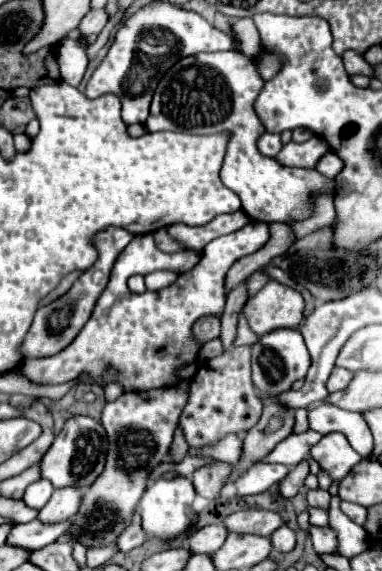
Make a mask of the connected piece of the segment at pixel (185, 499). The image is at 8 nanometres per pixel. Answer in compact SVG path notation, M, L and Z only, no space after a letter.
M178 476L174 480L156 480L152 482L140 504L138 504L138 514L142 518L142 530L148 538L160 538L164 542L170 542L170 540L176 540L178 536L186 534L190 530L190 526L196 522L196 512L192 508L192 502L196 498L196 490L192 486L192 480L190 478L184 478L184 476Z

